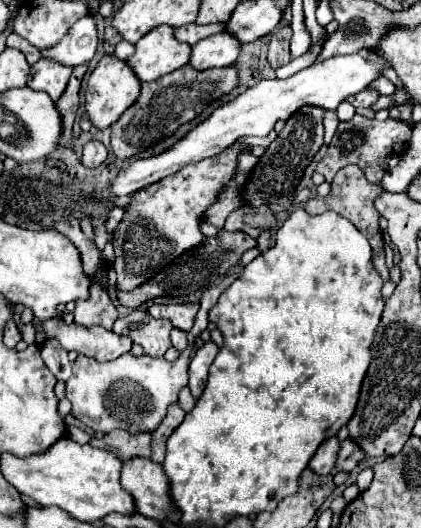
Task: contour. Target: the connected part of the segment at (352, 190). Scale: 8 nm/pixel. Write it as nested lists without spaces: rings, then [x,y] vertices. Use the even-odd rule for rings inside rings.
[[[347,165],[347,167],[339,169],[337,175],[335,175],[335,179],[331,181],[331,193],[329,193],[329,197],[313,197],[313,199],[309,199],[309,201],[305,203],[305,211],[307,211],[309,215],[319,215],[319,213],[331,209],[331,211],[339,213],[341,217],[349,219],[349,221],[367,237],[367,241],[371,243],[371,247],[373,247],[373,265],[375,265],[375,269],[379,271],[379,275],[383,277],[383,281],[387,281],[387,279],[389,279],[389,269],[387,269],[387,265],[385,265],[383,235],[381,235],[381,231],[379,231],[379,213],[377,213],[375,207],[373,207],[373,199],[375,199],[375,195],[379,195],[379,193],[381,193],[381,187],[377,187],[377,185],[373,185],[373,183],[367,183],[365,175],[363,175],[363,171],[359,171],[359,167]]]

